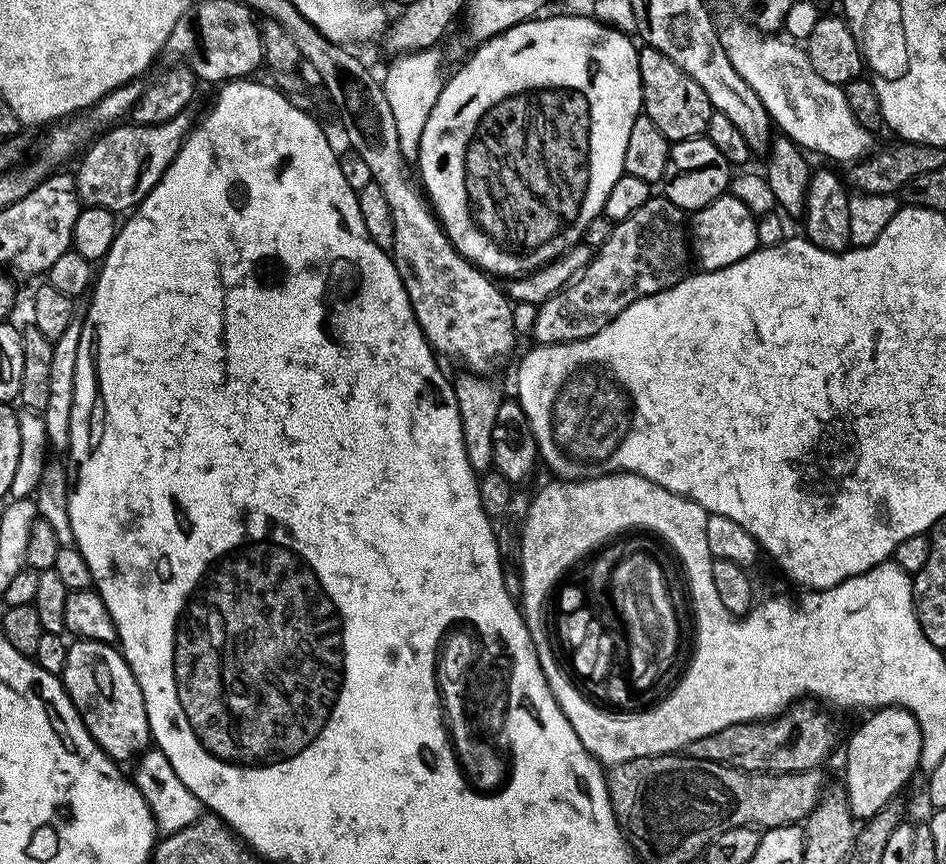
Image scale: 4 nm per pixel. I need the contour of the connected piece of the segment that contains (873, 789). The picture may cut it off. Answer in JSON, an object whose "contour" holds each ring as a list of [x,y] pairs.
{"contour":[[[889,706],[873,711],[872,716],[848,740],[848,761],[844,764],[843,787],[848,794],[848,804],[857,818],[881,812],[891,800],[901,795],[904,783],[912,771],[920,768],[922,728],[912,712],[899,706]]]}

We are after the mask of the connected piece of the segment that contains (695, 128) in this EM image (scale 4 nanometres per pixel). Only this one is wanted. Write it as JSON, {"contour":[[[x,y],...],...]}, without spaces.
{"contour":[[[647,46],[641,47],[639,54],[643,115],[650,117],[654,126],[658,126],[658,130],[662,130],[662,134],[670,142],[704,136],[713,110],[710,98],[706,98],[702,86],[698,86],[698,82],[694,82],[694,78],[690,78],[686,70],[670,62],[666,54]]]}

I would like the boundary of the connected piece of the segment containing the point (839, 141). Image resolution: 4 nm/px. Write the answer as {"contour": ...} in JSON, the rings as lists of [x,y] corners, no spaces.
{"contour":[[[728,6],[715,9],[714,19],[716,33],[722,42],[722,50],[726,50],[726,58],[730,58],[730,66],[734,66],[734,70],[742,74],[746,86],[762,98],[768,117],[783,135],[809,153],[817,152],[820,156],[843,162],[855,162],[873,151],[873,133],[865,130],[854,114],[850,114],[843,87],[820,77],[818,70],[810,66],[808,53],[799,43],[780,34],[761,32]]]}

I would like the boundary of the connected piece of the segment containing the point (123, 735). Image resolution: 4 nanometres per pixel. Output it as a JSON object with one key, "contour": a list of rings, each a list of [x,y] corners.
{"contour":[[[73,639],[68,646],[62,679],[68,697],[74,702],[86,730],[108,757],[117,762],[125,762],[124,760],[128,759],[131,761],[149,747],[152,731],[148,725],[146,702],[142,698],[140,684],[134,678],[132,667],[113,645],[93,640]]]}

